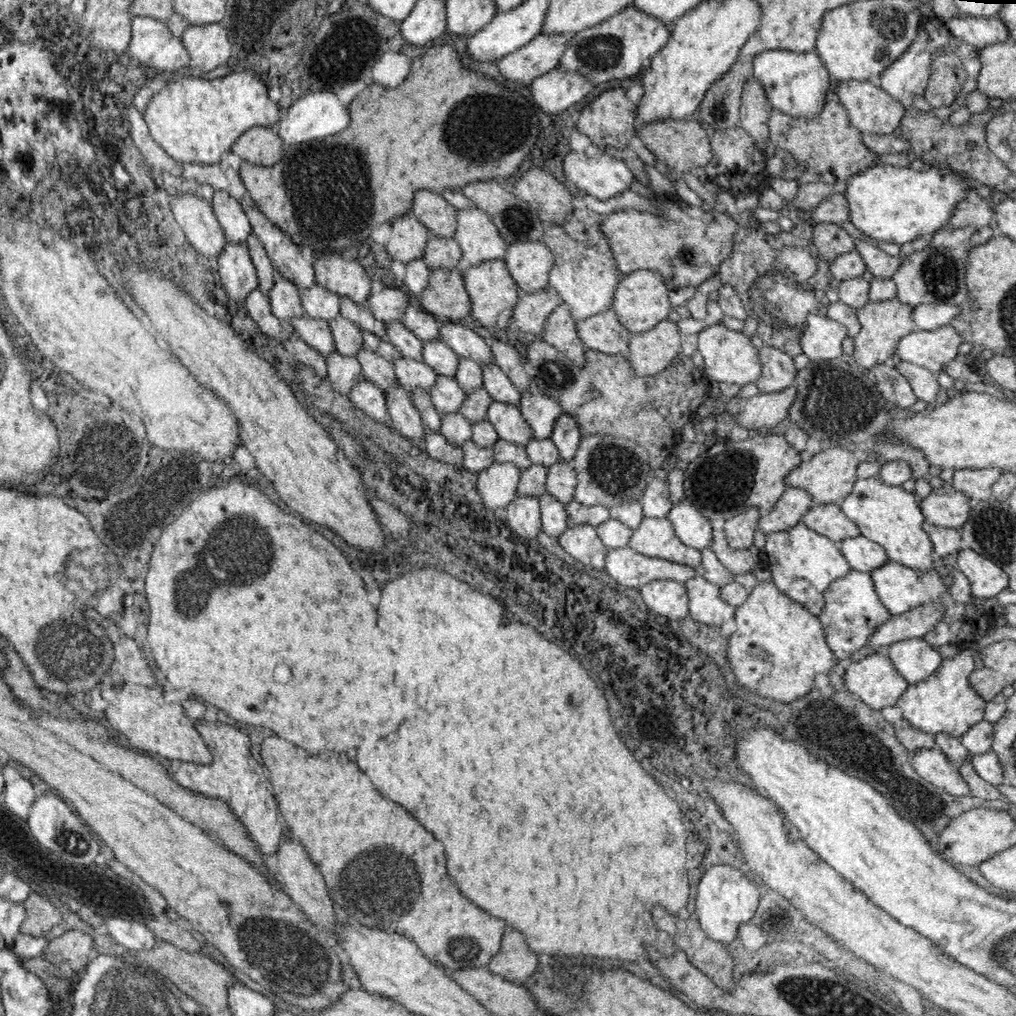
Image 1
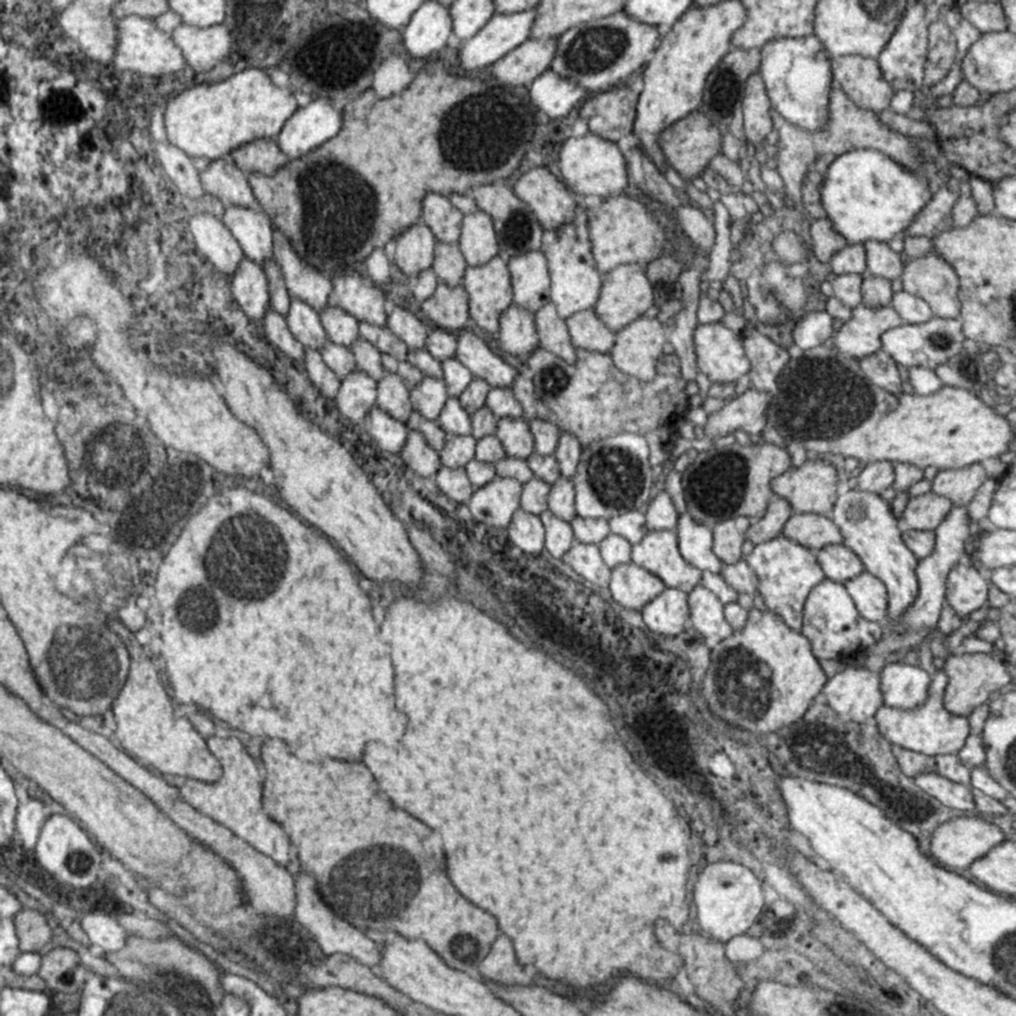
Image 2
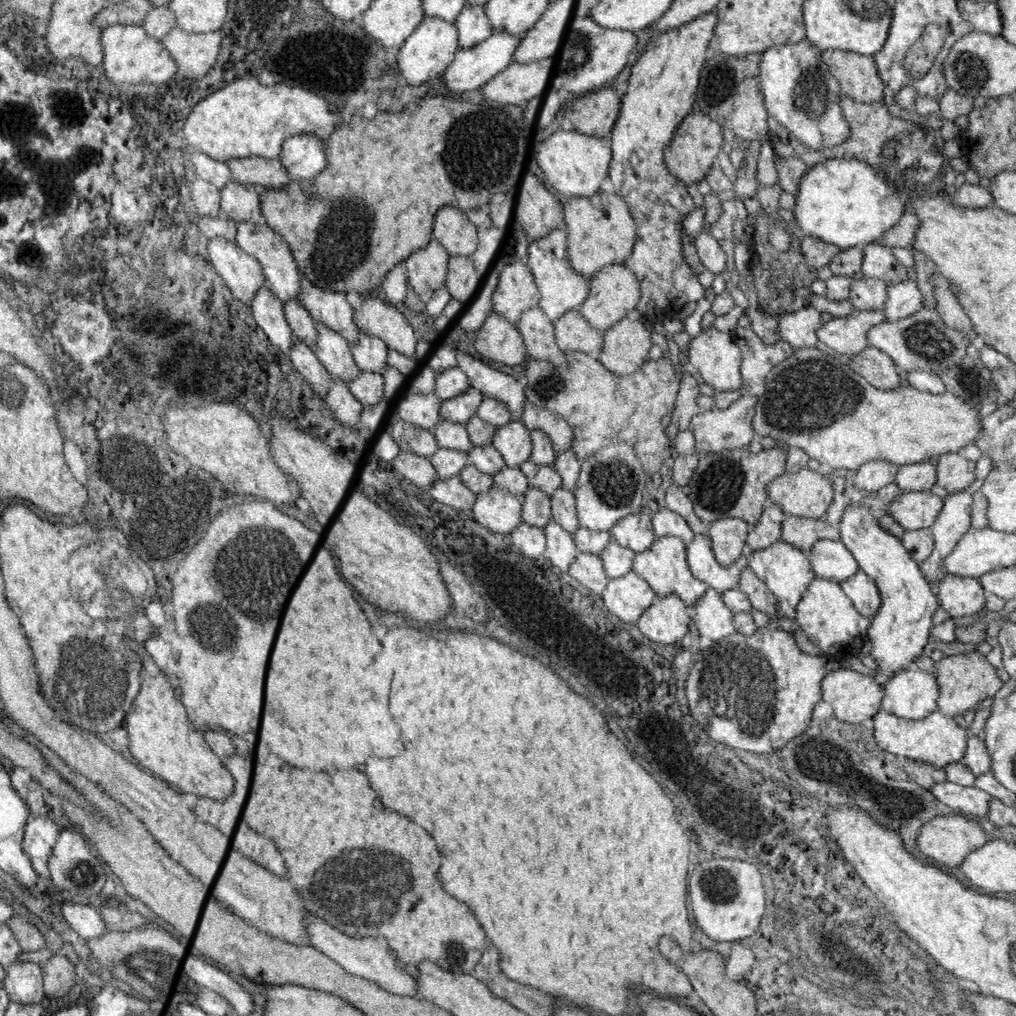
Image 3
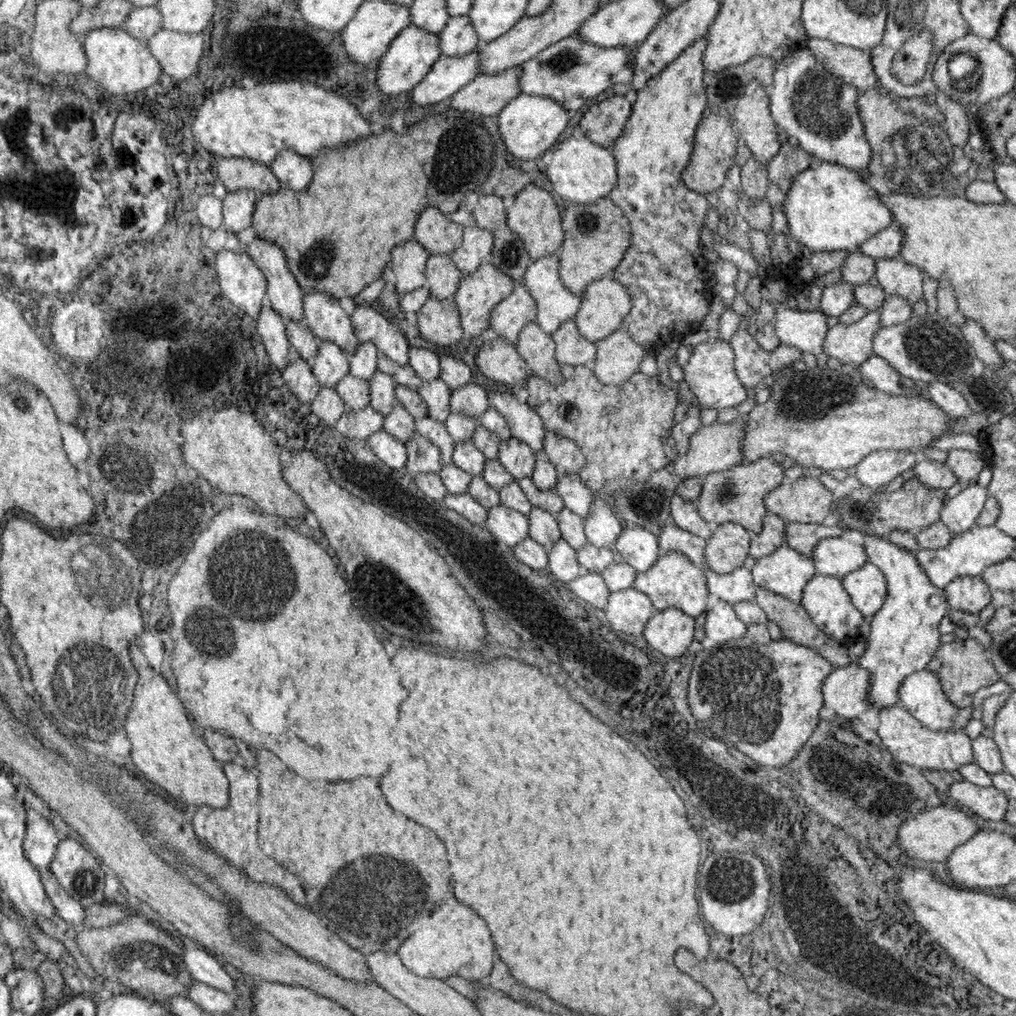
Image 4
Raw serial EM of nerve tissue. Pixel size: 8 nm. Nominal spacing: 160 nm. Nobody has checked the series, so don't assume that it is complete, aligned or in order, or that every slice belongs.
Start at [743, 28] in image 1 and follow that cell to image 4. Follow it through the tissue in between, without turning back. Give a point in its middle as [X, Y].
[664, 270]

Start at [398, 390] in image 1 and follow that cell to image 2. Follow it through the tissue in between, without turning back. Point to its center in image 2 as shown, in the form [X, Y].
[421, 457]

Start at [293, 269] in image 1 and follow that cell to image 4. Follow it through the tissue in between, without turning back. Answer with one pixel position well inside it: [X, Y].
[324, 316]

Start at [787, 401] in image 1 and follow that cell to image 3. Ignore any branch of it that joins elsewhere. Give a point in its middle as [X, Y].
[717, 429]

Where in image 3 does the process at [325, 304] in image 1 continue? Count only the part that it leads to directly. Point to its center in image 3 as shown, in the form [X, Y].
[370, 353]

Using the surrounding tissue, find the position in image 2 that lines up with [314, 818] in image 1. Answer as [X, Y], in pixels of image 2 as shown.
[313, 813]

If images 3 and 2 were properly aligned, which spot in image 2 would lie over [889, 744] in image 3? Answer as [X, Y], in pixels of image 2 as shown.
[890, 744]

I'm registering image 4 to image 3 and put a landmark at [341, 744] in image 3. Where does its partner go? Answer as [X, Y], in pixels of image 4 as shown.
[349, 745]

